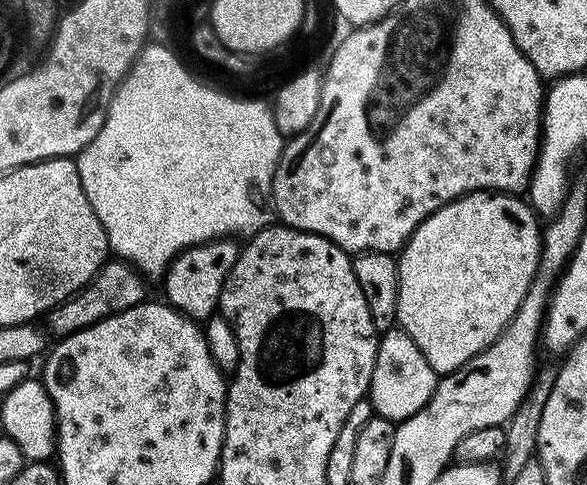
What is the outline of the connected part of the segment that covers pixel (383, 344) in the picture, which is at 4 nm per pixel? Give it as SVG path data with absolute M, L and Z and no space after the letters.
M388 331L379 338L376 347L376 362L367 396L372 402L375 416L399 423L428 404L436 389L437 380L437 373L432 370L430 363L426 363L408 334L403 331Z

